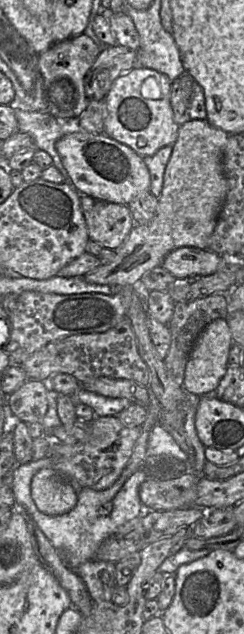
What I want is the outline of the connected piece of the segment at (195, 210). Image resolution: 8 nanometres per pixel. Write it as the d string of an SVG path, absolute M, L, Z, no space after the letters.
M187 120L180 126L165 169L155 216L146 224L135 224L123 244L115 249L114 260L85 274L86 282L132 286L146 272L162 266L166 255L175 249L207 249L227 196L222 160L228 136L207 120Z

